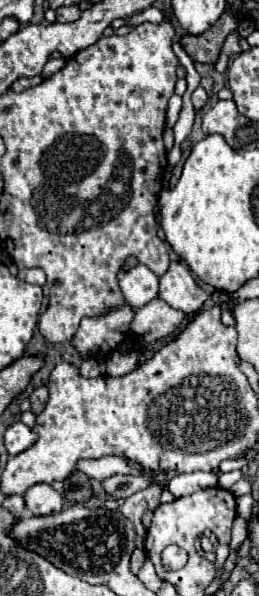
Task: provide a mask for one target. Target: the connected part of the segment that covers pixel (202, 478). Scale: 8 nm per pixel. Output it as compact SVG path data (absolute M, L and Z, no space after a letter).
M192 472L192 474L178 474L168 482L168 490L180 498L186 494L194 494L198 488L212 488L218 484L218 474L212 472Z

